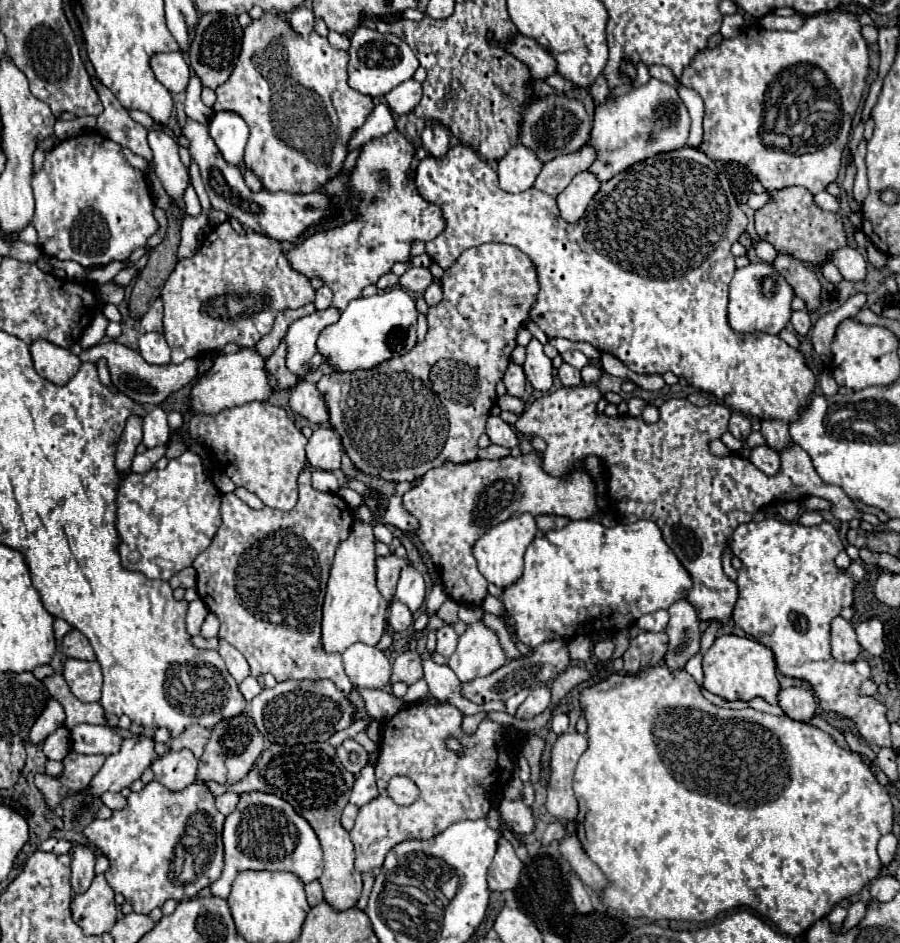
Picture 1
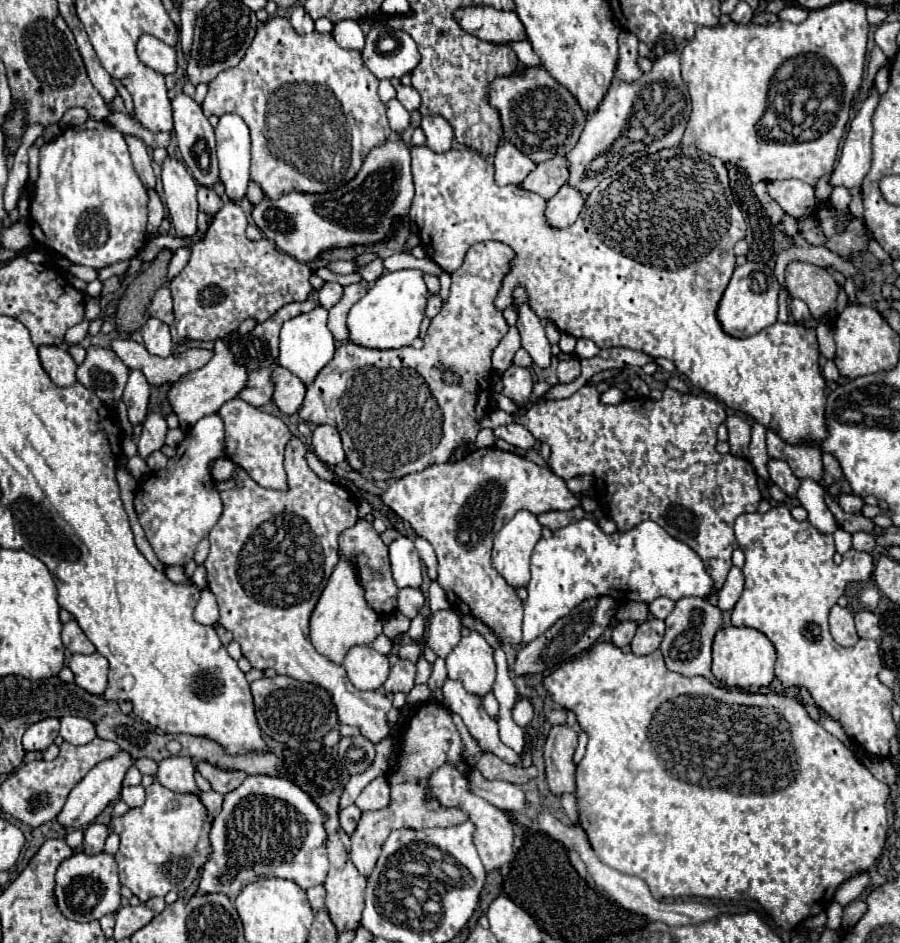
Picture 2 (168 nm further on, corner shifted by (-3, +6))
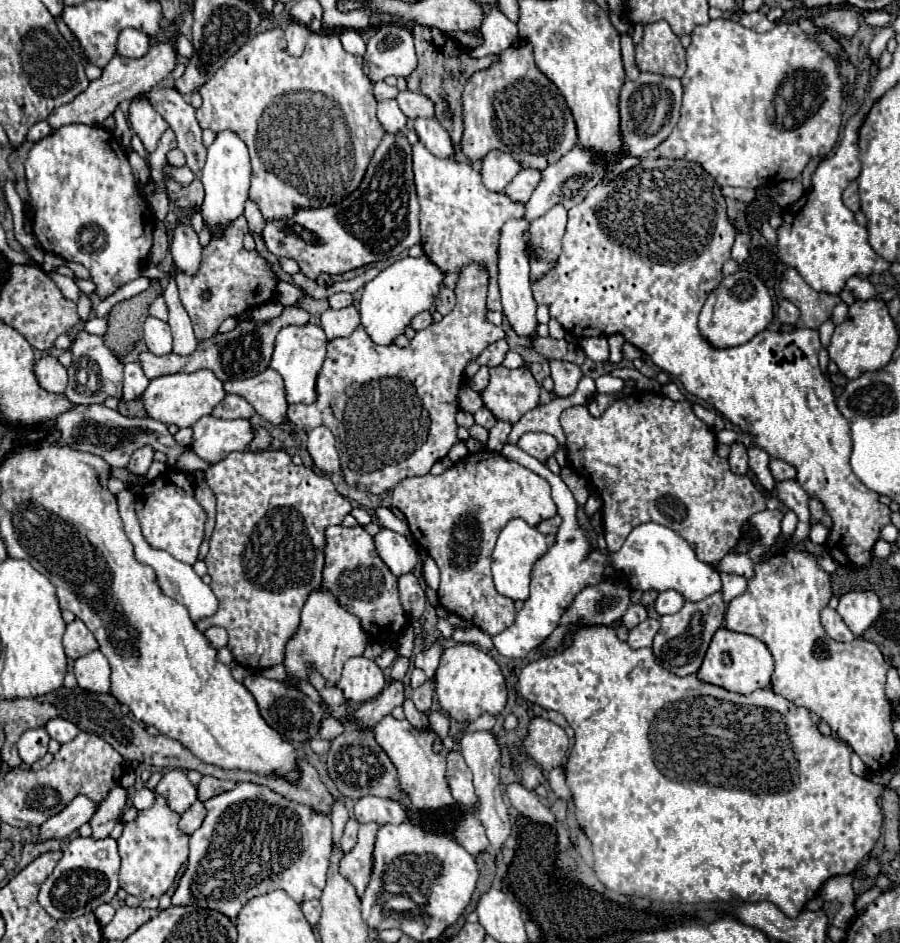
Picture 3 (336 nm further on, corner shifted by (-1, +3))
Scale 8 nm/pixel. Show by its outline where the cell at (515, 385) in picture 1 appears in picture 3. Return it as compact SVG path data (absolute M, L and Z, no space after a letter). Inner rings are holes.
M494 366L490 368L490 382L480 396L496 420L516 424L540 404L540 386L526 366L516 370Z

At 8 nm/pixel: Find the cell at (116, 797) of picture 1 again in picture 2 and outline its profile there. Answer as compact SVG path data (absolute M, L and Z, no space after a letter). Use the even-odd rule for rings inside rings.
M124 787L120 797L128 807L138 807L144 803L144 787Z

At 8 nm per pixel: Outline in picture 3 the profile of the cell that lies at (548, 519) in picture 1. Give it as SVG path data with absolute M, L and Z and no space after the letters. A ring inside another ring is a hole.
M554 516L554 518L548 518L544 522L540 522L536 528L542 532L542 534L556 534L558 528L562 524L562 518L560 516Z

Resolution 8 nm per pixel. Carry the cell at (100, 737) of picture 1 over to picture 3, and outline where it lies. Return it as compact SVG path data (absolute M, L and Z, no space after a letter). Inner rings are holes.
M52 718L52 720L44 726L44 730L48 732L48 736L50 736L52 740L56 740L56 742L60 742L60 744L70 742L70 740L80 732L76 724L68 722L68 720L64 720L64 718Z

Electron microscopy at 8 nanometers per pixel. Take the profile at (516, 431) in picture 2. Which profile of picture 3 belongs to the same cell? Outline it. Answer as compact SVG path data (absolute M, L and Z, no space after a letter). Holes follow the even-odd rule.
M526 432L520 438L518 448L528 452L530 456L538 458L540 462L546 462L550 456L556 454L558 442L556 442L556 438L552 434L546 434L546 432Z

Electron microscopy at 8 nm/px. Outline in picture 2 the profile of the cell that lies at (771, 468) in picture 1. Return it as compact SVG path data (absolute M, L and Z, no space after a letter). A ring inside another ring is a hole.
M770 459L768 461L768 473L770 473L770 479L786 493L786 495L794 495L800 481L792 475L790 467L786 461L780 461L780 459Z

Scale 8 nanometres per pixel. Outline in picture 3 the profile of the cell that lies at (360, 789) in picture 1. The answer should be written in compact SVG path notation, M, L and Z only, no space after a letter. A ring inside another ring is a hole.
M360 798L354 806L356 820L360 824L376 822L376 824L402 824L406 820L406 810L400 802L392 802L388 798Z

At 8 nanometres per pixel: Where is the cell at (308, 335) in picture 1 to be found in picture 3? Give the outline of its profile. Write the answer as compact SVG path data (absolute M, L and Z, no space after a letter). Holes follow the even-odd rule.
M306 324L302 328L300 326L286 326L278 332L276 348L274 348L274 354L272 354L268 368L276 370L282 376L288 404L316 402L316 398L318 398L316 378L318 378L318 372L320 372L324 356L326 356L326 344L328 344L328 340L326 340L324 330L314 324Z

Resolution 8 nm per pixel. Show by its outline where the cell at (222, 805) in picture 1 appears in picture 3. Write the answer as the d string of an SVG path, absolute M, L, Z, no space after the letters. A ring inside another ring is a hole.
M196 800L196 802L188 808L188 812L182 814L182 818L180 818L180 822L178 822L178 828L180 828L184 834L190 836L190 834L202 824L202 820L204 820L204 804L202 804L200 800Z

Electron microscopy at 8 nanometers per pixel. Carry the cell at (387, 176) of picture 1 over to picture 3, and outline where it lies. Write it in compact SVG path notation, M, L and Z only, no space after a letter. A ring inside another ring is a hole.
M348 306L342 310L330 310L320 316L320 326L326 332L328 340L352 334L352 330L358 324L360 324L360 314L354 306Z

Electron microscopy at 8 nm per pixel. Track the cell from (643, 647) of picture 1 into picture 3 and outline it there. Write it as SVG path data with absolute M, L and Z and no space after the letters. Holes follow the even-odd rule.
M646 618L644 622L640 622L638 626L634 626L630 630L630 636L628 636L628 644L632 648L650 648L652 646L652 640L654 640L654 634L658 632L660 624L656 618Z

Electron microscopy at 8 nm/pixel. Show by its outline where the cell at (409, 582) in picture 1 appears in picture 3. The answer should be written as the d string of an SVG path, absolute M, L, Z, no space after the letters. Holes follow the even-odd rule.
M384 526L374 536L374 544L376 544L378 556L384 560L384 564L392 570L394 576L412 572L420 560L416 546L410 544L406 536L396 534Z

